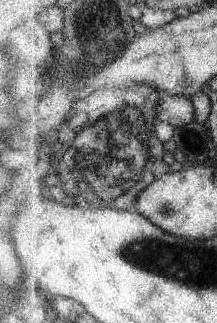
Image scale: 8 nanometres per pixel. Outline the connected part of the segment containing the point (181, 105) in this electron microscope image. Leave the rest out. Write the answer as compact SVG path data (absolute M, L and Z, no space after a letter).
M166 96L158 107L157 123L166 122L176 129L198 122L196 117L195 106L190 98Z

